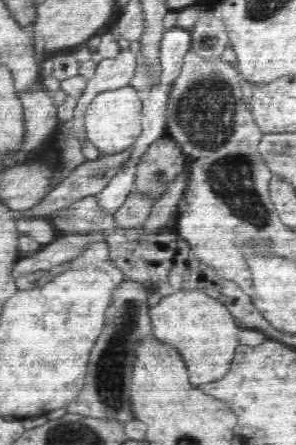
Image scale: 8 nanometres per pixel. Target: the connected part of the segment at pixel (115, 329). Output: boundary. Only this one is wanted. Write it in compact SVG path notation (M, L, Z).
M127 278L114 289L112 303L105 313L104 335L96 341L96 347L90 355L86 387L74 402L66 405L68 413L124 423L135 418L130 402L130 383L136 361L136 347L150 333L151 307L147 300L150 295L151 292L142 283Z

